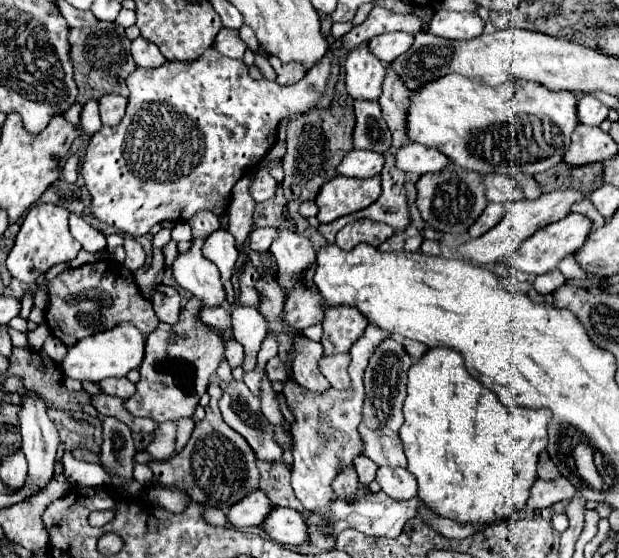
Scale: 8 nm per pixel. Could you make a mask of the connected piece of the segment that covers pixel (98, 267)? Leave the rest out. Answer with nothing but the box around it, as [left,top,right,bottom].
[44,260,158,346]

